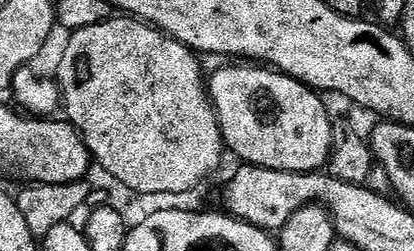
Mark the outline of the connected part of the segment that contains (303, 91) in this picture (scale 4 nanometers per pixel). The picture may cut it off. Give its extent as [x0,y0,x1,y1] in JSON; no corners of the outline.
[209,66,333,172]

